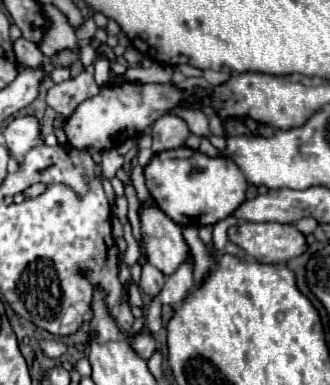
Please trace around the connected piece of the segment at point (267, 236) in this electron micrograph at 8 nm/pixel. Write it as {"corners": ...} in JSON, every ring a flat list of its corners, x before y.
{"corners":[[239,222,229,228,229,240,261,264,285,264,307,250,305,236,279,222]]}

